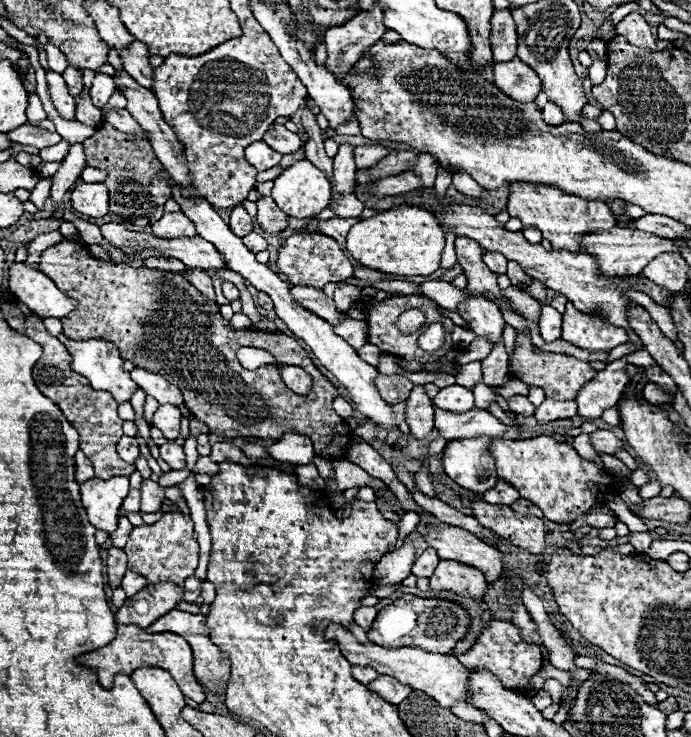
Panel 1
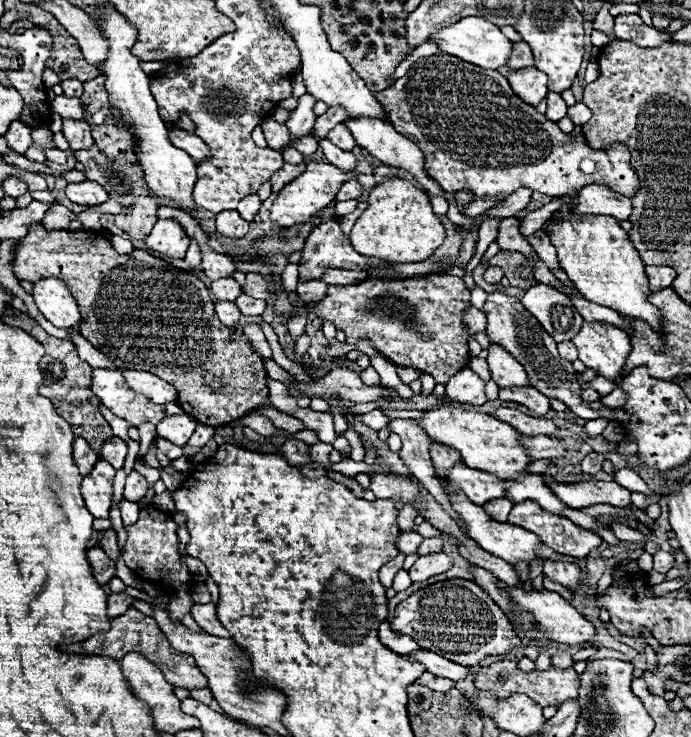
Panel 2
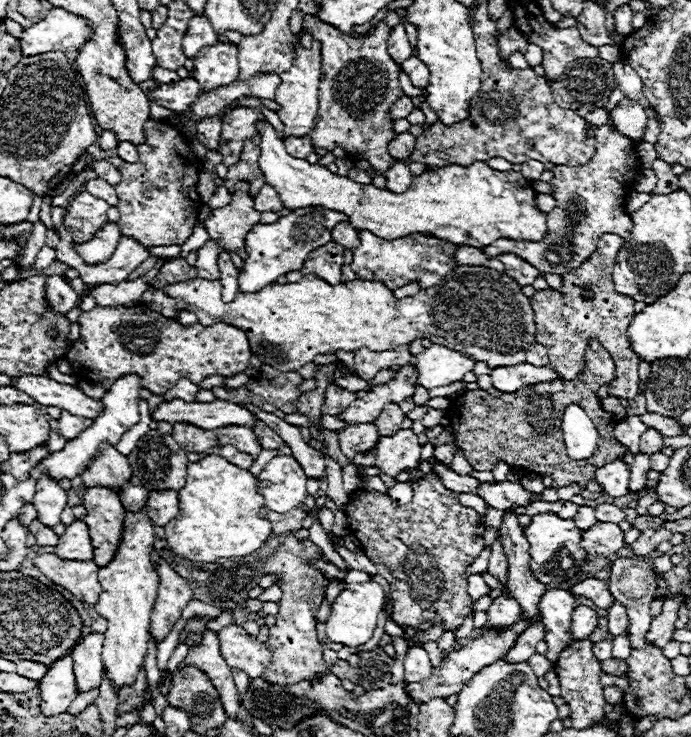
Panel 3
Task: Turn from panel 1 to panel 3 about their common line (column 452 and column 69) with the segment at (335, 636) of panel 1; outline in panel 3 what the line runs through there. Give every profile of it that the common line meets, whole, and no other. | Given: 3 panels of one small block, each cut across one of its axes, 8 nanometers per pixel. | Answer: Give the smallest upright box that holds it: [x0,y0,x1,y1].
[40,656,78,716]

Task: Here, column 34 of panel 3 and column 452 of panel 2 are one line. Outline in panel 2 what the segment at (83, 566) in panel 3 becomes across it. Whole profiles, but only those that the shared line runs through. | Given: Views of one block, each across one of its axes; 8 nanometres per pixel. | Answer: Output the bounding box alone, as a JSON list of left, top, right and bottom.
[408,552,454,582]

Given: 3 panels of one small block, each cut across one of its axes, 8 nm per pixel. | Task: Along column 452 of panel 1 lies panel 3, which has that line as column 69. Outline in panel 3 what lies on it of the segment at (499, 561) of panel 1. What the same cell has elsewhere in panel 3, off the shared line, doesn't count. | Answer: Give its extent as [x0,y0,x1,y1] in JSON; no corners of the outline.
[56,520,92,560]

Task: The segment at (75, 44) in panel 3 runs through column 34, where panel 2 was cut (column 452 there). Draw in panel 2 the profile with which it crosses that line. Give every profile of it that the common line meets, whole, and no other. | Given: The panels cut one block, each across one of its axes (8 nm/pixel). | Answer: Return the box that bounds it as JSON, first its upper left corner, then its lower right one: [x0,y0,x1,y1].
[428,16,512,70]

